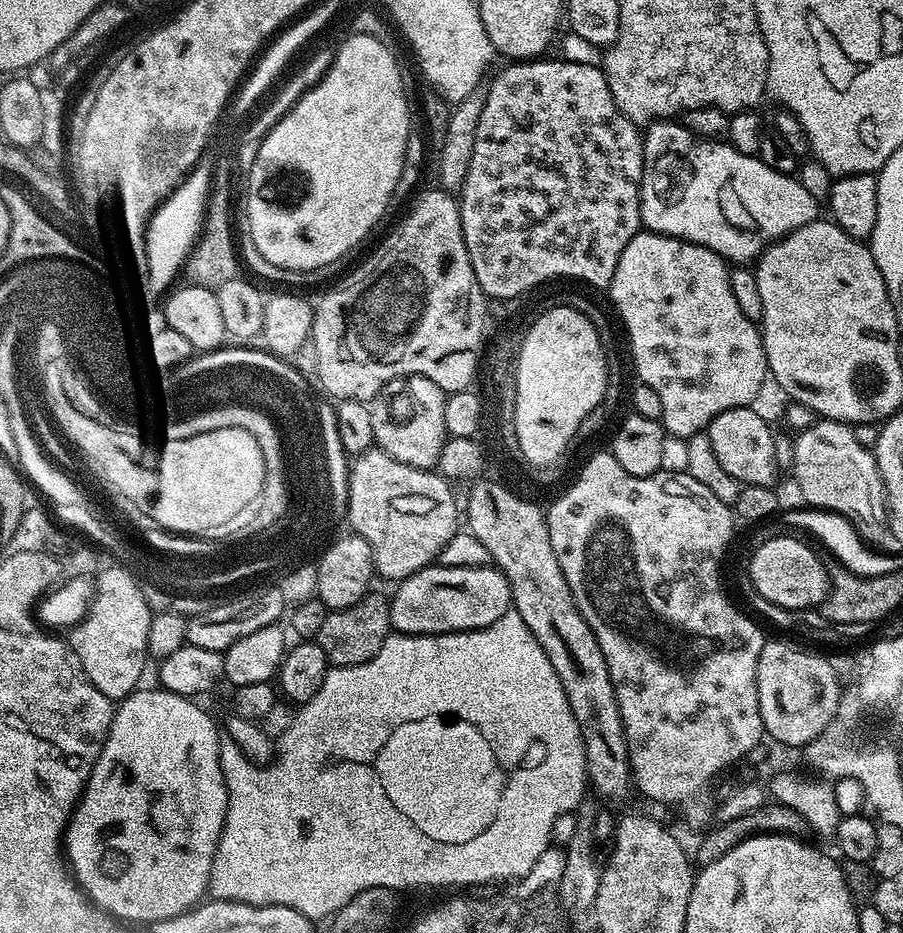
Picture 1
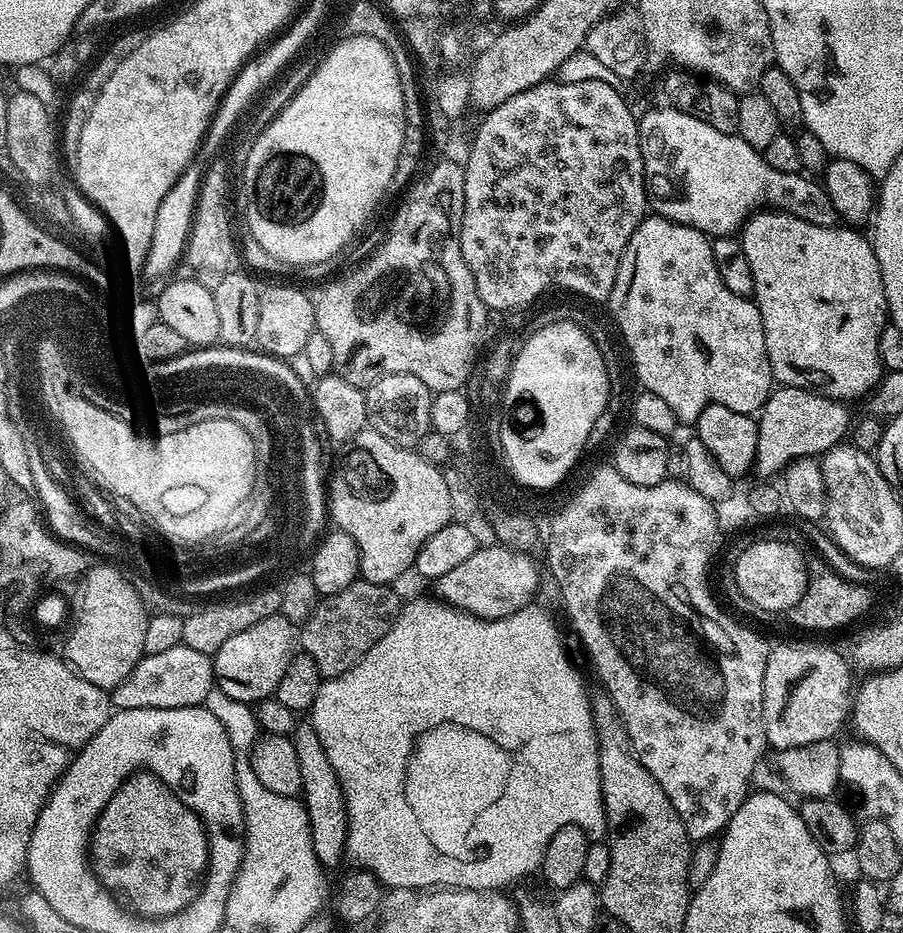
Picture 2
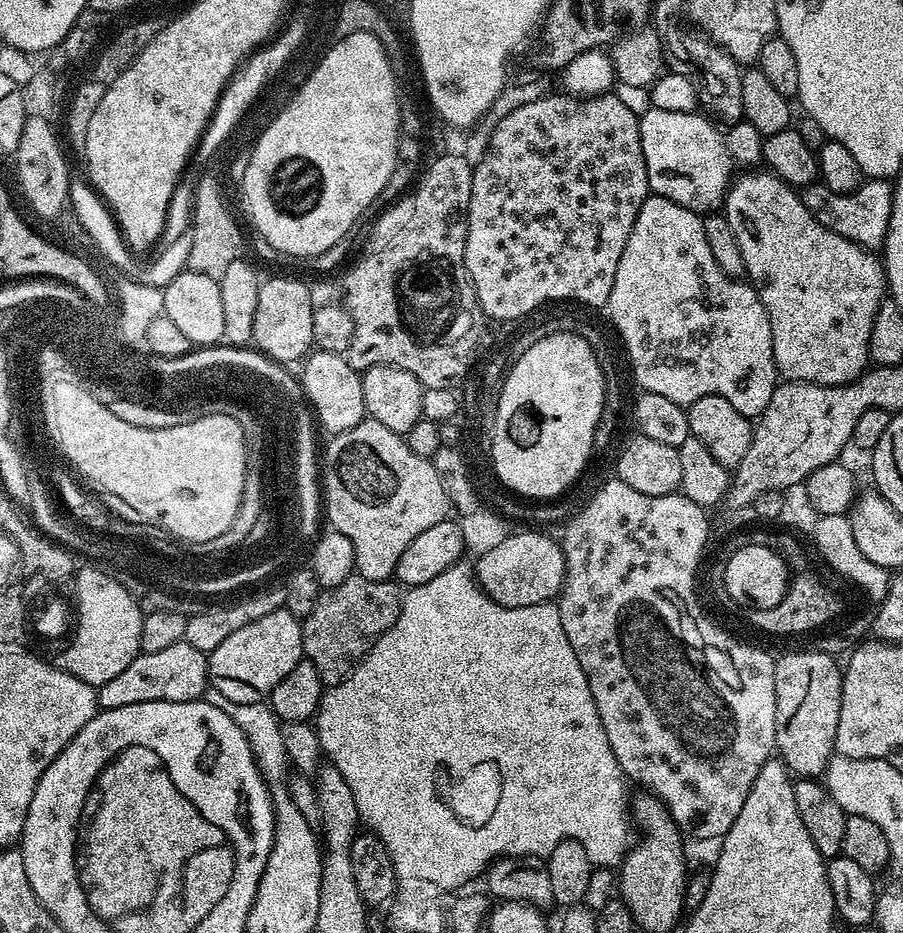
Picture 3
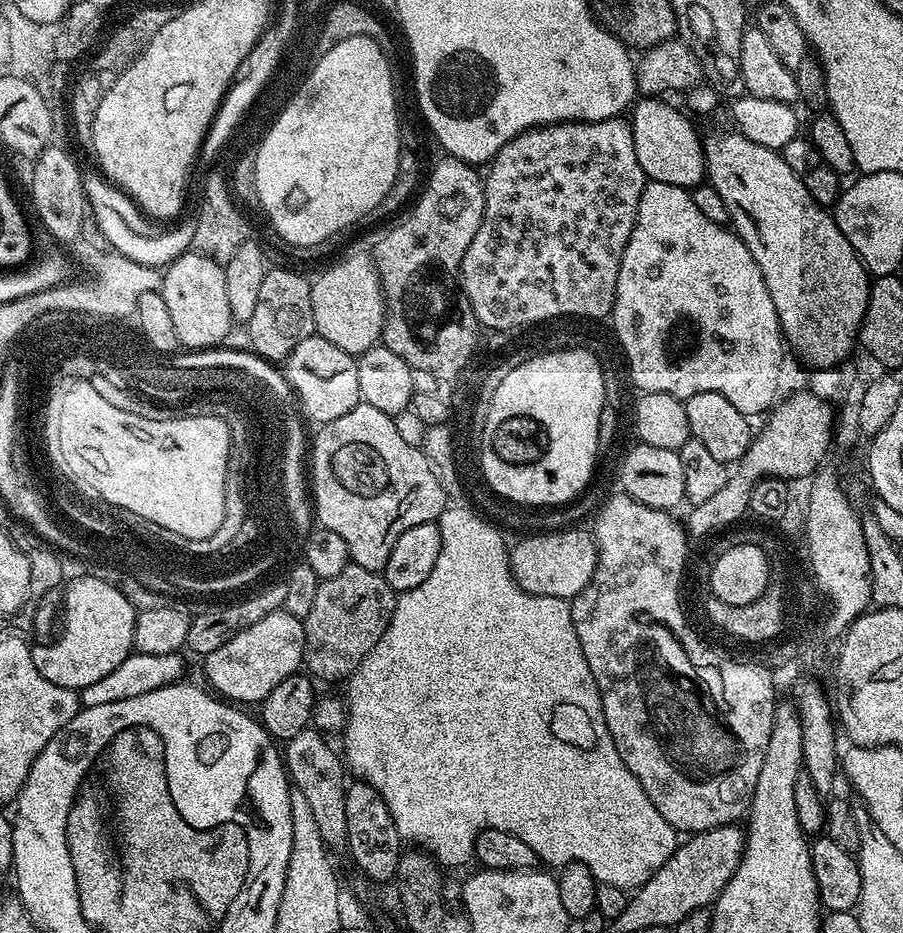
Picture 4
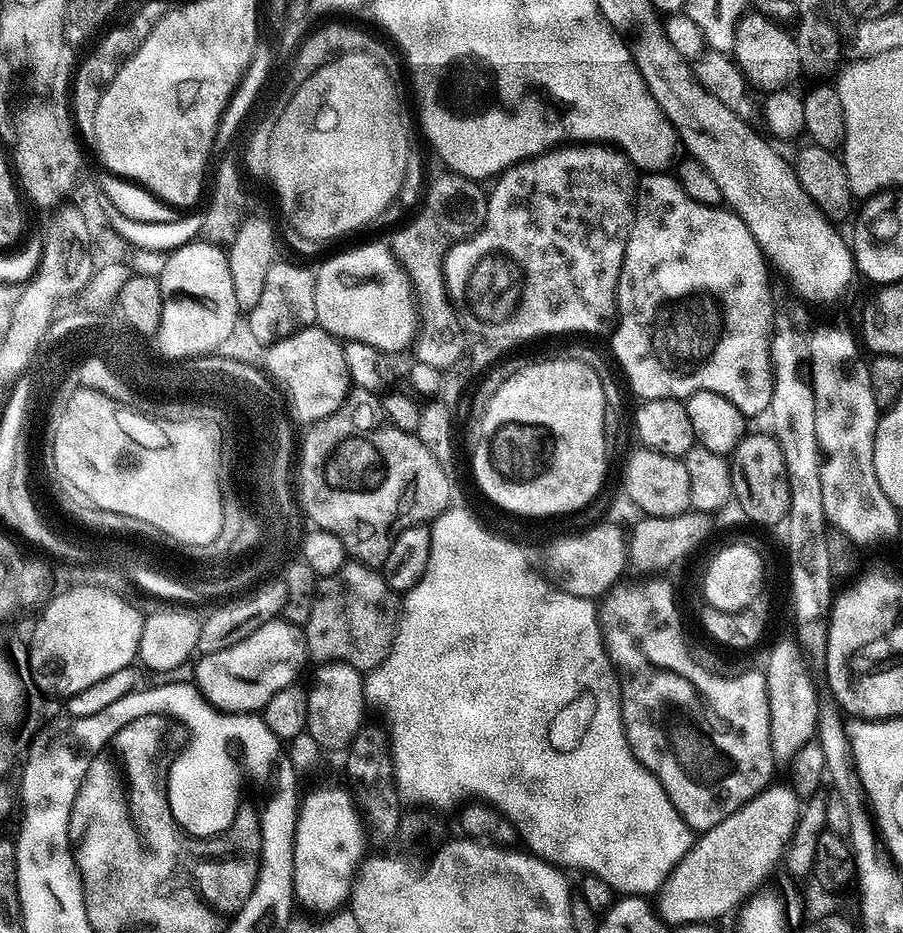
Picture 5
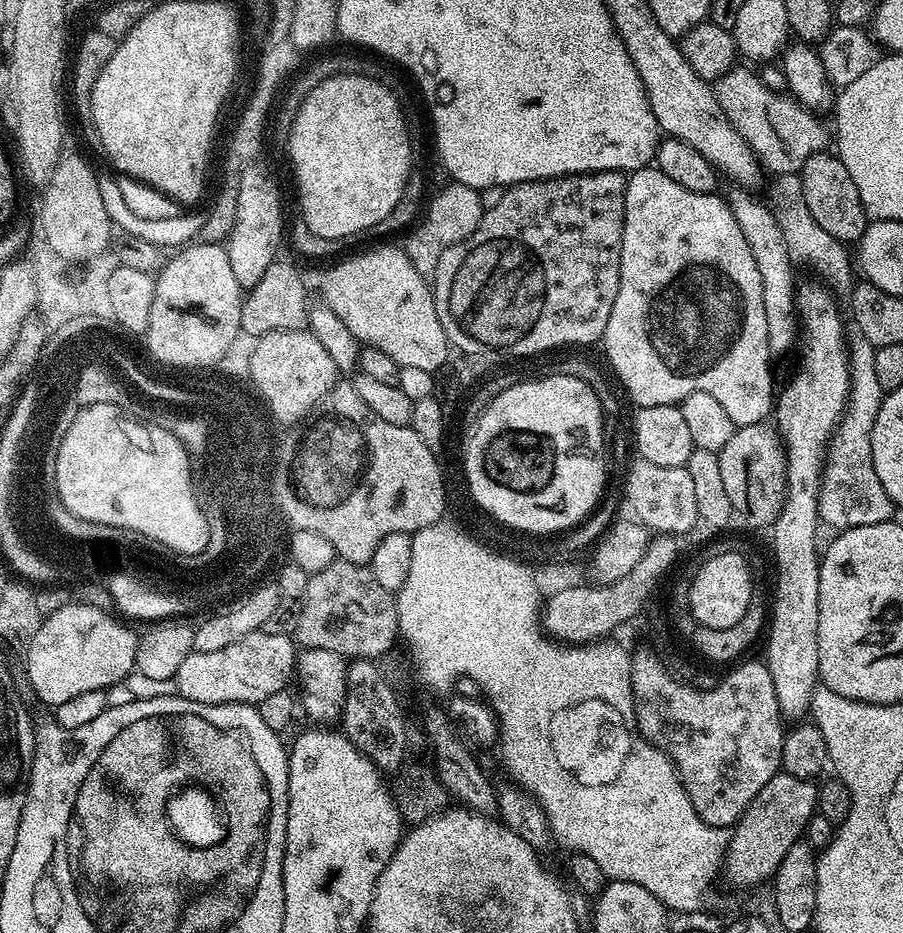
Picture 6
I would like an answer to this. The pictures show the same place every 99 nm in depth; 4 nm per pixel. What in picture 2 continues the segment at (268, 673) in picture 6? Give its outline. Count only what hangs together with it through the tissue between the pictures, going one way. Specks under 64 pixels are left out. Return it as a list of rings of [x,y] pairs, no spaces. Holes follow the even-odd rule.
[[[279,614],[262,618],[254,626],[234,634],[217,650],[212,662],[215,687],[225,691],[237,705],[255,705],[275,693],[282,674],[286,674],[286,666],[290,666],[297,652],[297,625]]]

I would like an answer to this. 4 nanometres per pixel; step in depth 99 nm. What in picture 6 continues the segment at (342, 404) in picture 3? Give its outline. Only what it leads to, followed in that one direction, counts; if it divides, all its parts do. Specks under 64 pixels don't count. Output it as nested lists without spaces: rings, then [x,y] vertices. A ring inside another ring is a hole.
[[[274,330],[259,337],[253,344],[256,345],[248,356],[247,379],[263,407],[268,407],[273,418],[280,424],[298,423],[308,411],[311,413],[338,383],[334,358],[330,358],[329,352],[322,347],[322,342],[318,342],[318,338],[314,338],[312,332]]]

